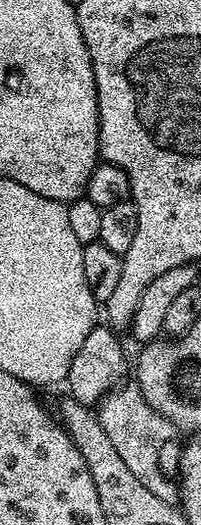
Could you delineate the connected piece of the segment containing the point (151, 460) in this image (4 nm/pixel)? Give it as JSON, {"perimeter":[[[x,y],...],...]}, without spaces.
{"perimeter":[[[122,383],[117,388],[111,390],[104,399],[99,402],[96,410],[99,423],[103,431],[107,431],[111,444],[119,450],[119,459],[127,463],[128,469],[135,474],[135,479],[147,487],[147,491],[152,491],[159,495],[167,503],[177,505],[179,501],[179,481],[178,474],[181,472],[181,451],[182,442],[177,442],[179,430],[176,429],[169,420],[143,395],[143,391],[136,383]]]}

